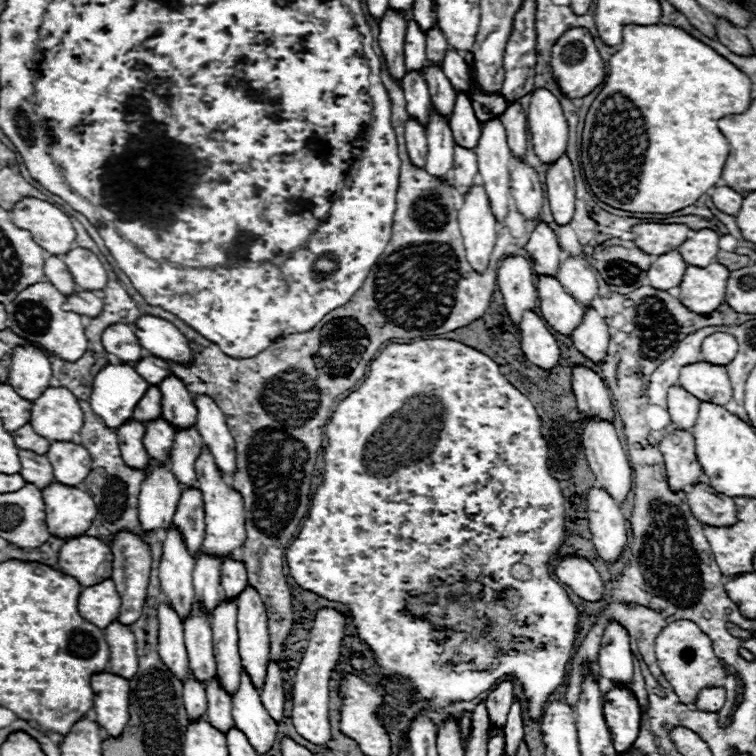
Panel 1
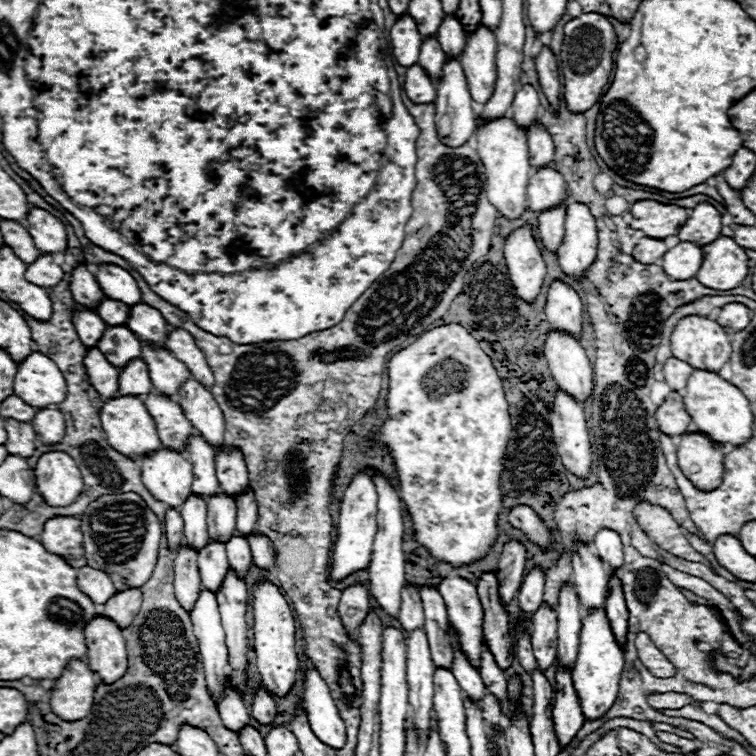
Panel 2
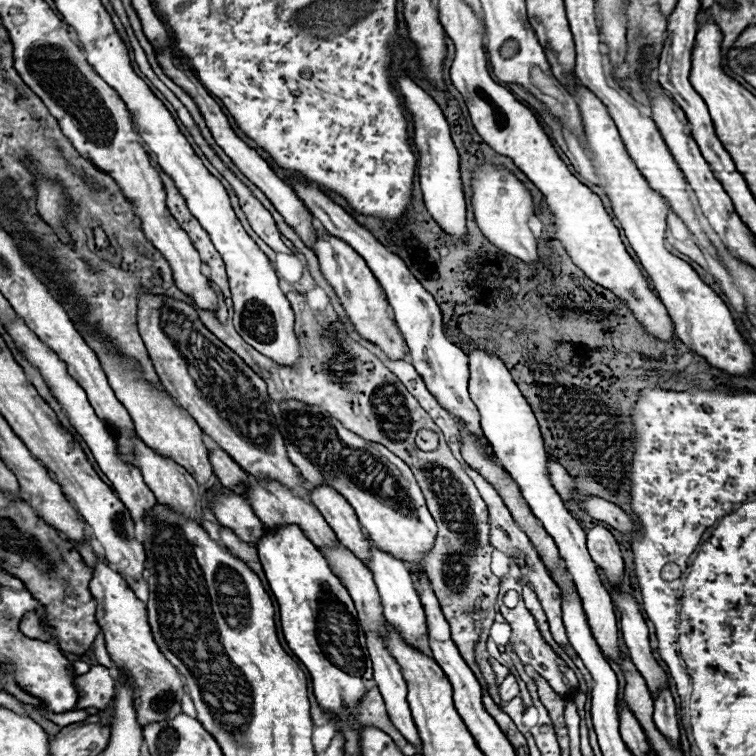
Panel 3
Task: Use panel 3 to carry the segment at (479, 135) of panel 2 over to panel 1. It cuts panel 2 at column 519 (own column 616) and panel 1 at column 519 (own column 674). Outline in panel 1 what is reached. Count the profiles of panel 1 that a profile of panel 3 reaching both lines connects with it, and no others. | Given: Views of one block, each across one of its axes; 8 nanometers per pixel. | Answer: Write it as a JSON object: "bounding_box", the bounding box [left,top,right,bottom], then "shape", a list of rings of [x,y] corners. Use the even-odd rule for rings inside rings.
{"bounding_box":[498,256,538,326],"shape":[[[522,256],[504,258],[498,268],[498,288],[502,292],[504,308],[510,320],[514,322],[514,326],[520,326],[522,314],[526,310],[534,310],[538,304],[530,260]]]}

